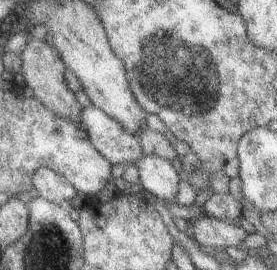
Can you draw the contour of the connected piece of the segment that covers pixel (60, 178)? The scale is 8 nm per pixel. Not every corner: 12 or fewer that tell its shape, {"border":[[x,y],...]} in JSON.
{"border":[[47,167],[34,172],[38,196],[67,205],[78,190]]}

